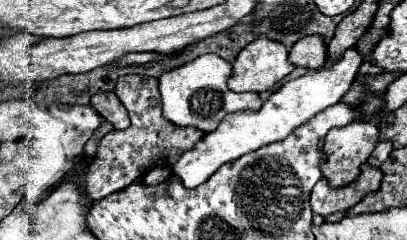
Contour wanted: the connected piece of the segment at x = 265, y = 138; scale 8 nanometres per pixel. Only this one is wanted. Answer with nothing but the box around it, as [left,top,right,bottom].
[173,48,363,188]

